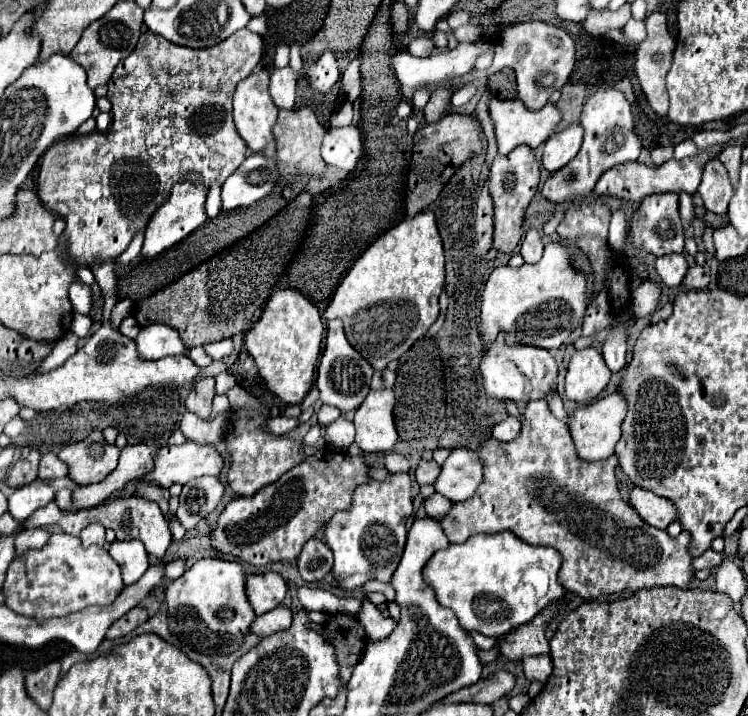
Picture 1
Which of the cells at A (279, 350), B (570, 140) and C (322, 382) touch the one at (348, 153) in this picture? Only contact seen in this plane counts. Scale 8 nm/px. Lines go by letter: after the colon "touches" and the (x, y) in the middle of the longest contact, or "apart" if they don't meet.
A: apart
B: apart
C: apart

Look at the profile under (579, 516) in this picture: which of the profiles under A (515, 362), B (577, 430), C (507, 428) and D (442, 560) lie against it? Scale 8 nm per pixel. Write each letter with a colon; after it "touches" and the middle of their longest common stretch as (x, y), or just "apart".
A: touches (537, 399)
B: touches (578, 454)
C: touches (508, 441)
D: touches (526, 543)

